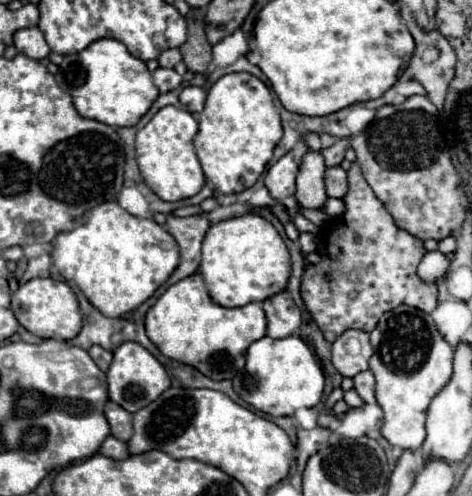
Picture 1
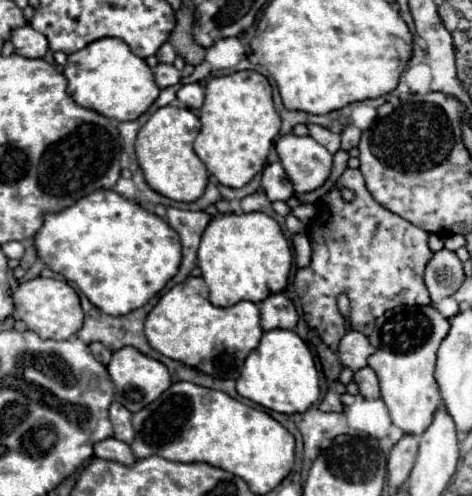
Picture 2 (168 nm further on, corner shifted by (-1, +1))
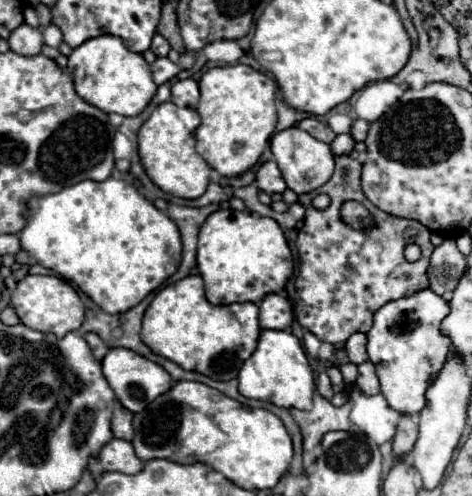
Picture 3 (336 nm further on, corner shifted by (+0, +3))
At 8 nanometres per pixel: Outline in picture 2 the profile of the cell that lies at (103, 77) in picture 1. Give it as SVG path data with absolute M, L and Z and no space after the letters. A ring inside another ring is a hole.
M104 37L68 55L64 77L68 79L68 95L80 107L92 109L116 121L136 121L160 95L152 69L146 65L146 61L136 57L128 45L116 37Z

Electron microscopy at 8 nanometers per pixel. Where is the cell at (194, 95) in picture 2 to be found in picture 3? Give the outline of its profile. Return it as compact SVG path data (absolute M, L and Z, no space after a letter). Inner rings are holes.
M181 79L175 81L171 87L171 101L179 107L195 109L199 103L199 87L195 79Z

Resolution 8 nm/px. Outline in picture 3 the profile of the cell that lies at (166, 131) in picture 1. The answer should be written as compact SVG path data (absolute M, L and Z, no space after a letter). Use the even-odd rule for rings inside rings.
M161 103L151 117L139 129L139 157L151 177L151 181L163 191L183 197L197 199L209 185L211 167L195 151L195 131L201 125L199 113L189 107L175 107L175 103Z

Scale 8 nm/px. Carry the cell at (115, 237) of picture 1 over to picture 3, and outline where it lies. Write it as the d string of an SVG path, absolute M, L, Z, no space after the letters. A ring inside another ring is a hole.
M107 177L105 181L85 179L59 193L31 197L25 215L25 227L19 233L21 249L37 263L59 273L87 293L105 313L125 313L145 299L151 291L163 285L181 263L181 235L175 221L165 211L159 211L125 179Z

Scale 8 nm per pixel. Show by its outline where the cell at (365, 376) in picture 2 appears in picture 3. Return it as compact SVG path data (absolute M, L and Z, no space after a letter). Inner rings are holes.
M365 361L365 363L359 365L357 387L367 395L377 395L379 393L379 379L377 379L377 373L375 373L375 365L371 361Z

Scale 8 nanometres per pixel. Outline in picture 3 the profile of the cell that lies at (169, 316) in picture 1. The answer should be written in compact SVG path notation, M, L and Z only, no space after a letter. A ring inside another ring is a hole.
M189 275L163 287L149 303L143 317L143 343L157 355L187 371L199 371L217 381L235 379L243 361L255 351L259 337L259 307L253 303L211 305L205 299L203 279Z

